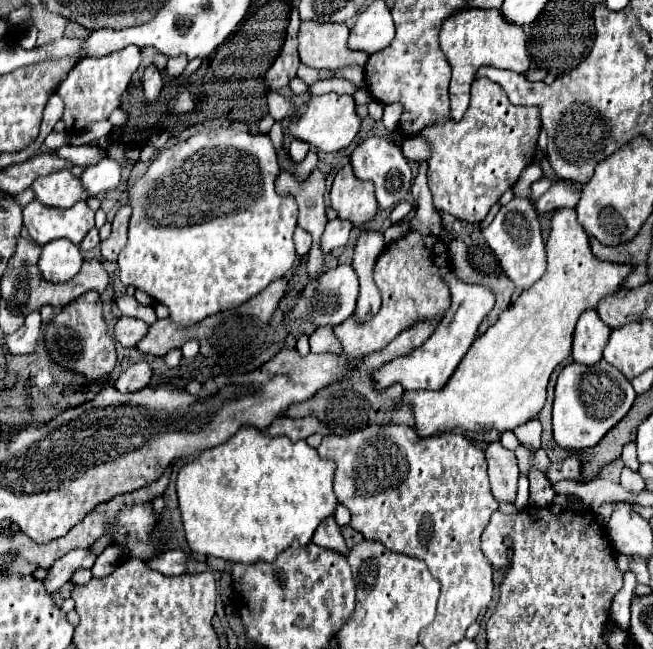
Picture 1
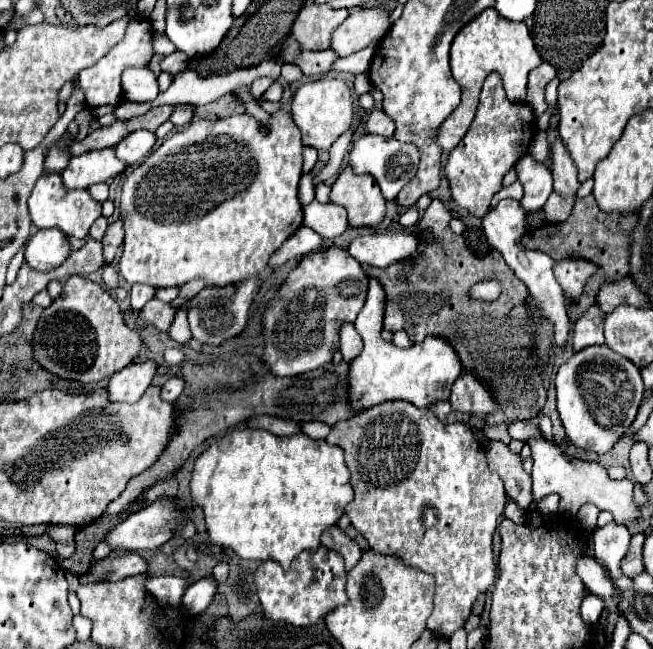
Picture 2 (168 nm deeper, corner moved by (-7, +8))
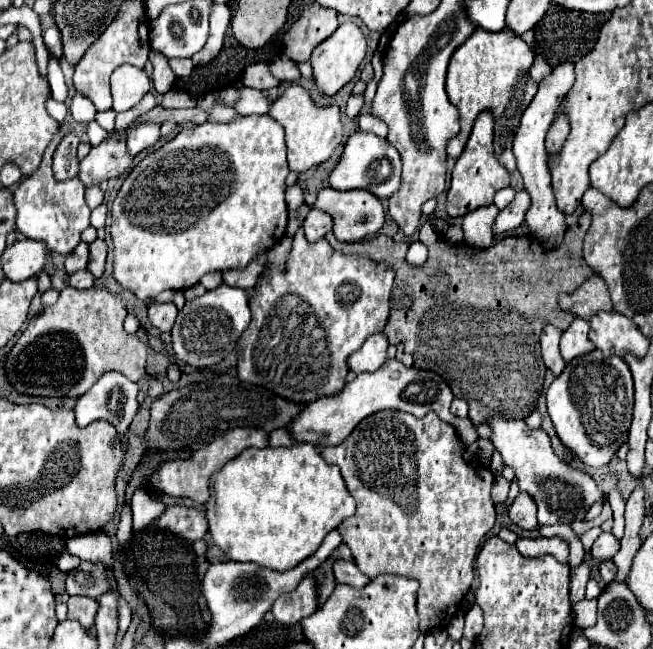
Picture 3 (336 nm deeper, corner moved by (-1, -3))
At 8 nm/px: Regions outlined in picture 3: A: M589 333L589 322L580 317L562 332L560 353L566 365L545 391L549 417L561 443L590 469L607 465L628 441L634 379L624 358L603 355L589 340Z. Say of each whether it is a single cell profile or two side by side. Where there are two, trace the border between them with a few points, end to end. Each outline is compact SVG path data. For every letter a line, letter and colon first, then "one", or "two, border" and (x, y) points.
A: two, border (595, 349), (575, 356), (566, 362)

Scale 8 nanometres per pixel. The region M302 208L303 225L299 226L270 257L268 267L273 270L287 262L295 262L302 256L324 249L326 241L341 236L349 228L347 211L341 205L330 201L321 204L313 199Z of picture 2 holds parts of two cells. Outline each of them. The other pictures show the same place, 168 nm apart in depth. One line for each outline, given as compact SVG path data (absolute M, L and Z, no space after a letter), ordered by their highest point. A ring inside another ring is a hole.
M313 199L303 208L303 225L308 226L325 241L331 241L345 233L348 227L347 211L330 201L324 204Z
M299 226L296 232L293 232L280 248L273 252L268 267L274 270L287 264L287 262L295 262L302 256L324 249L325 242L322 236L319 236L317 232L314 232L308 226Z

